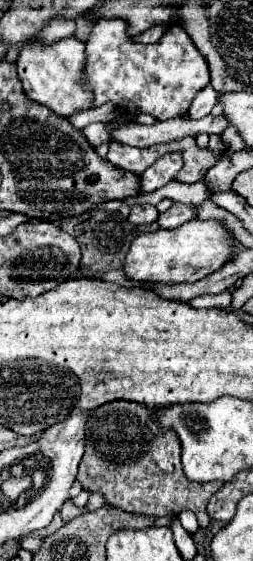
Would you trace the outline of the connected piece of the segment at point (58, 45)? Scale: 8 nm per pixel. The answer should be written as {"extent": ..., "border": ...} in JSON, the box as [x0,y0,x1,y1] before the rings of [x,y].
{"extent":[17,38,89,116],"border":[[[63,38],[53,44],[43,44],[37,40],[31,40],[25,44],[17,58],[17,74],[23,84],[25,94],[47,108],[51,108],[55,114],[69,116],[77,110],[89,108],[89,92],[77,86],[81,72],[85,64],[85,44],[79,38]]]}

